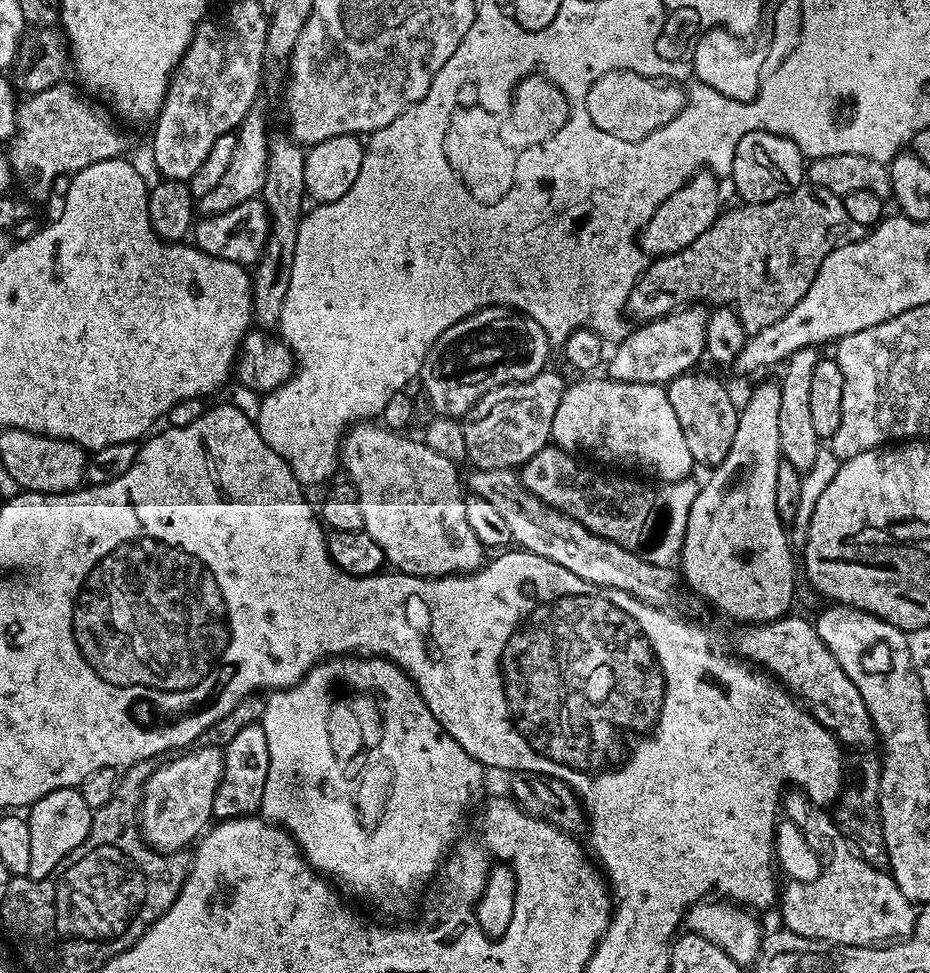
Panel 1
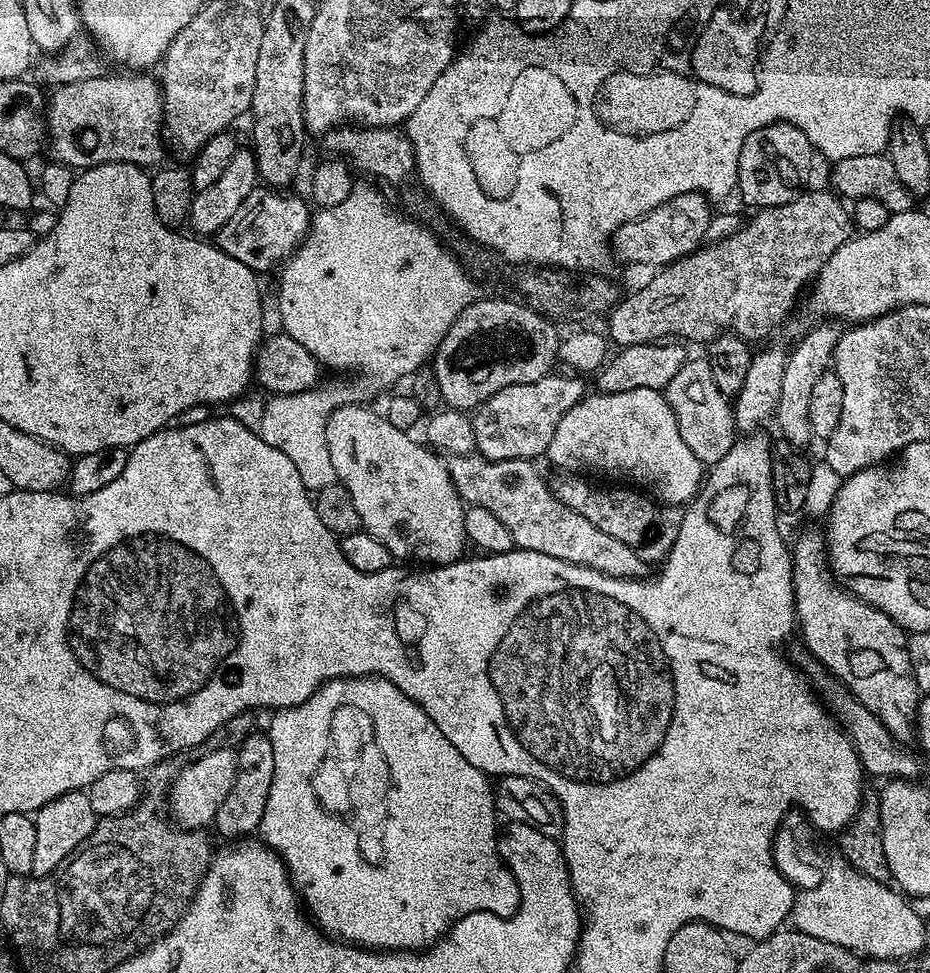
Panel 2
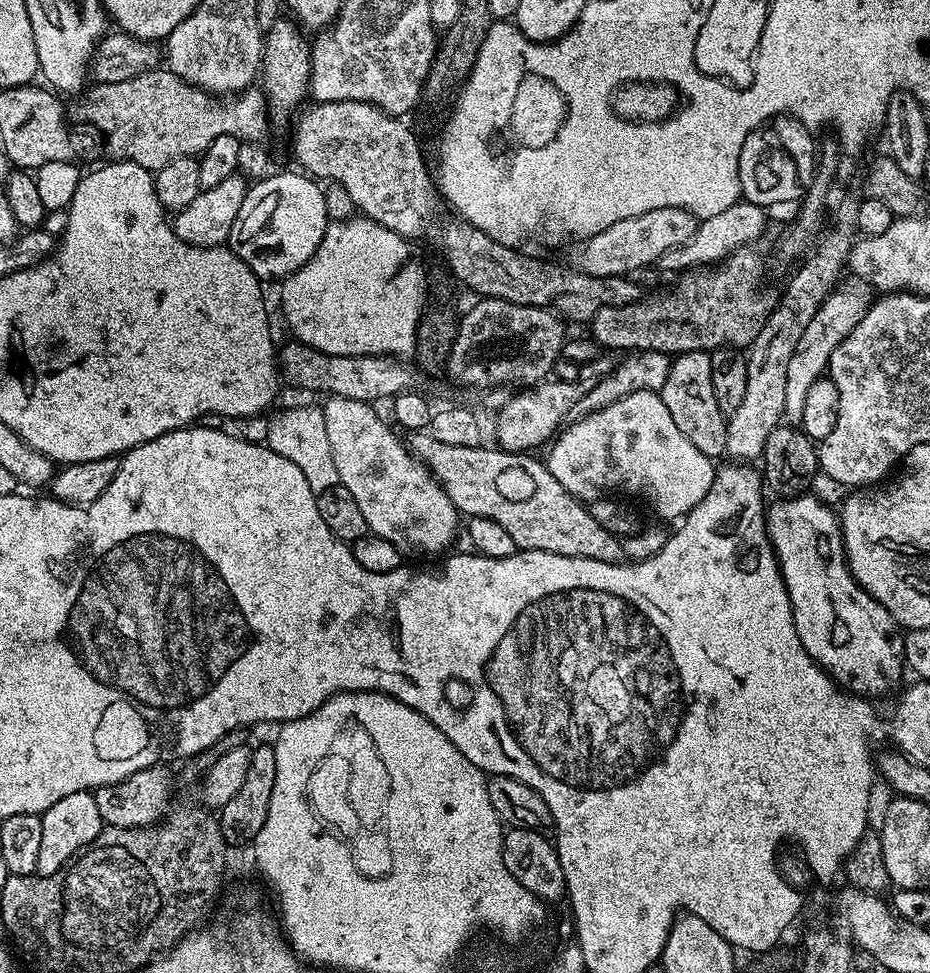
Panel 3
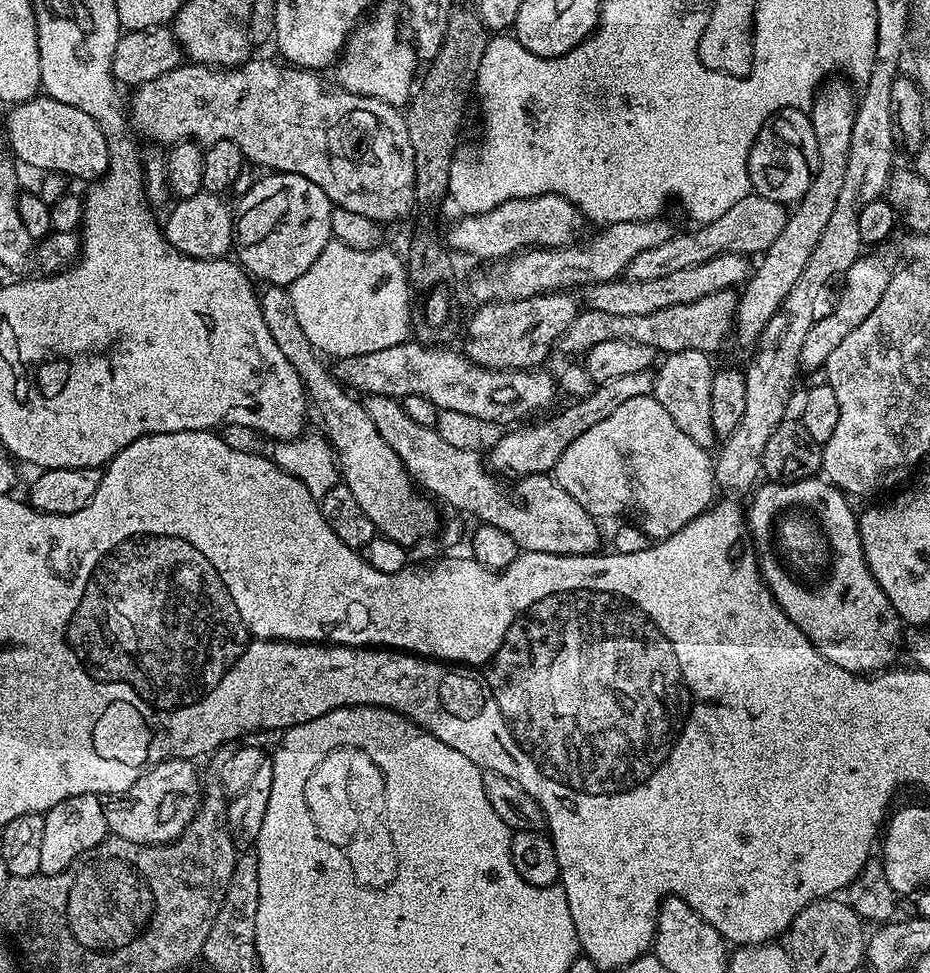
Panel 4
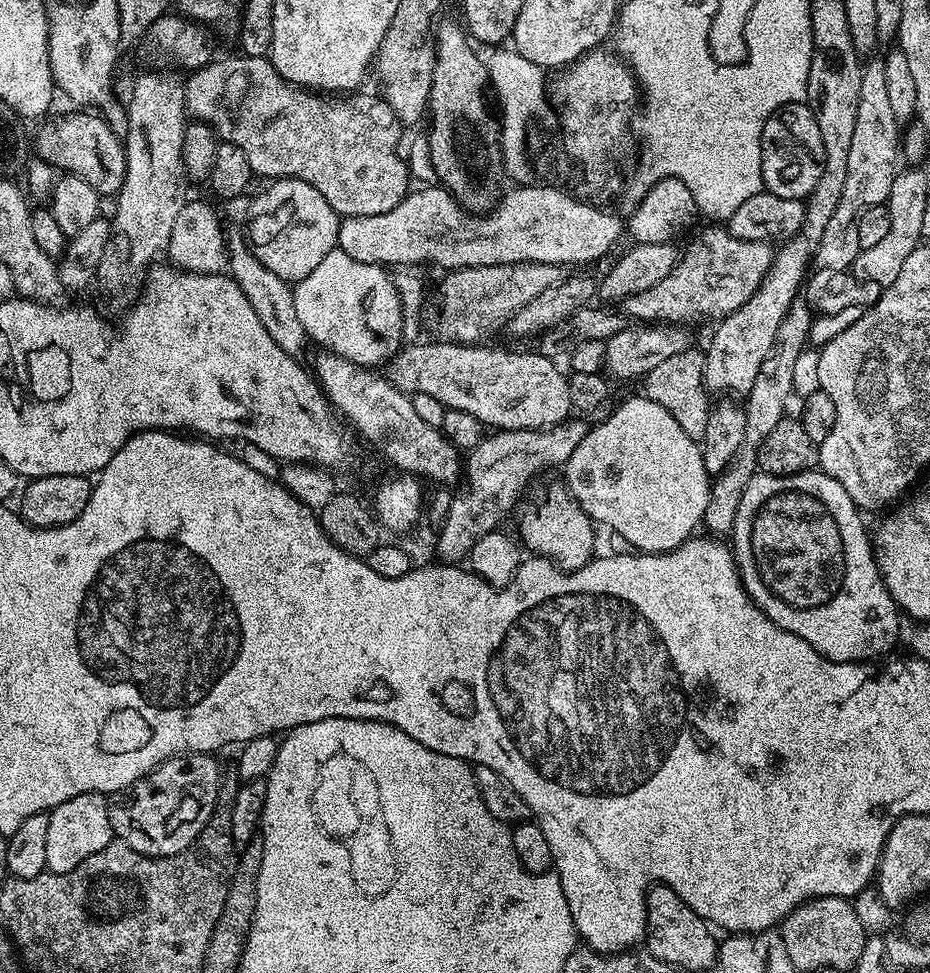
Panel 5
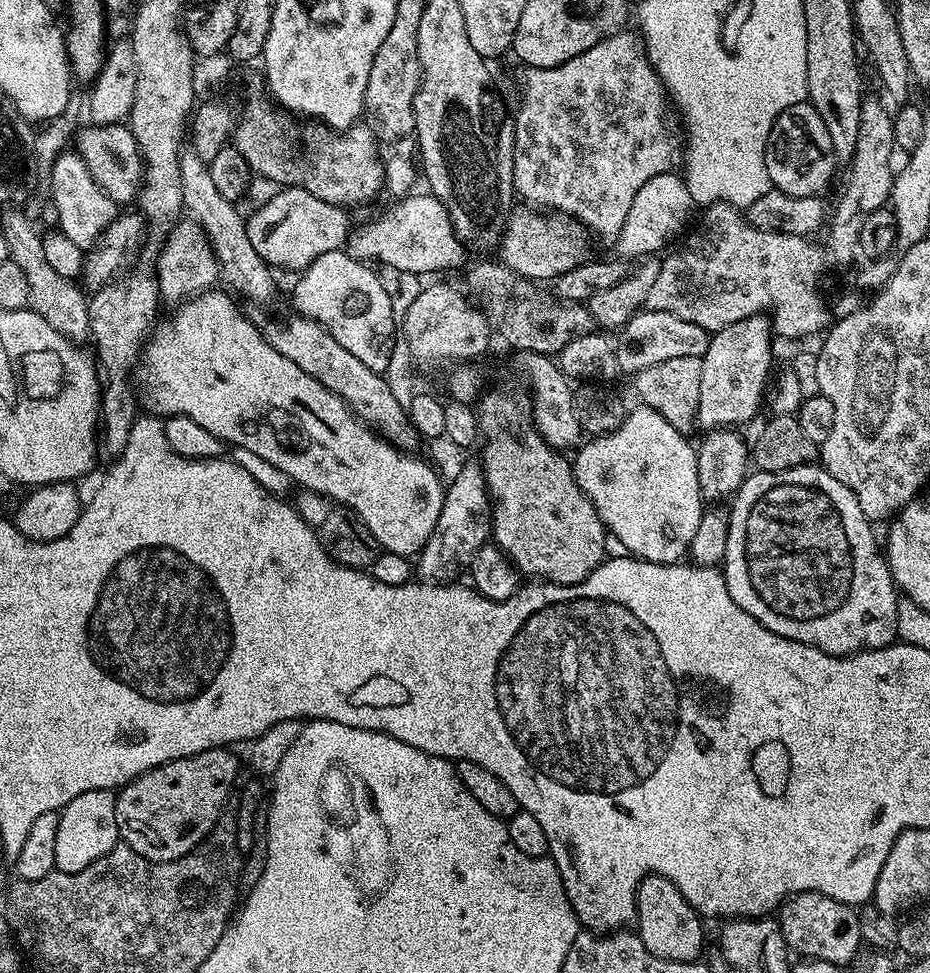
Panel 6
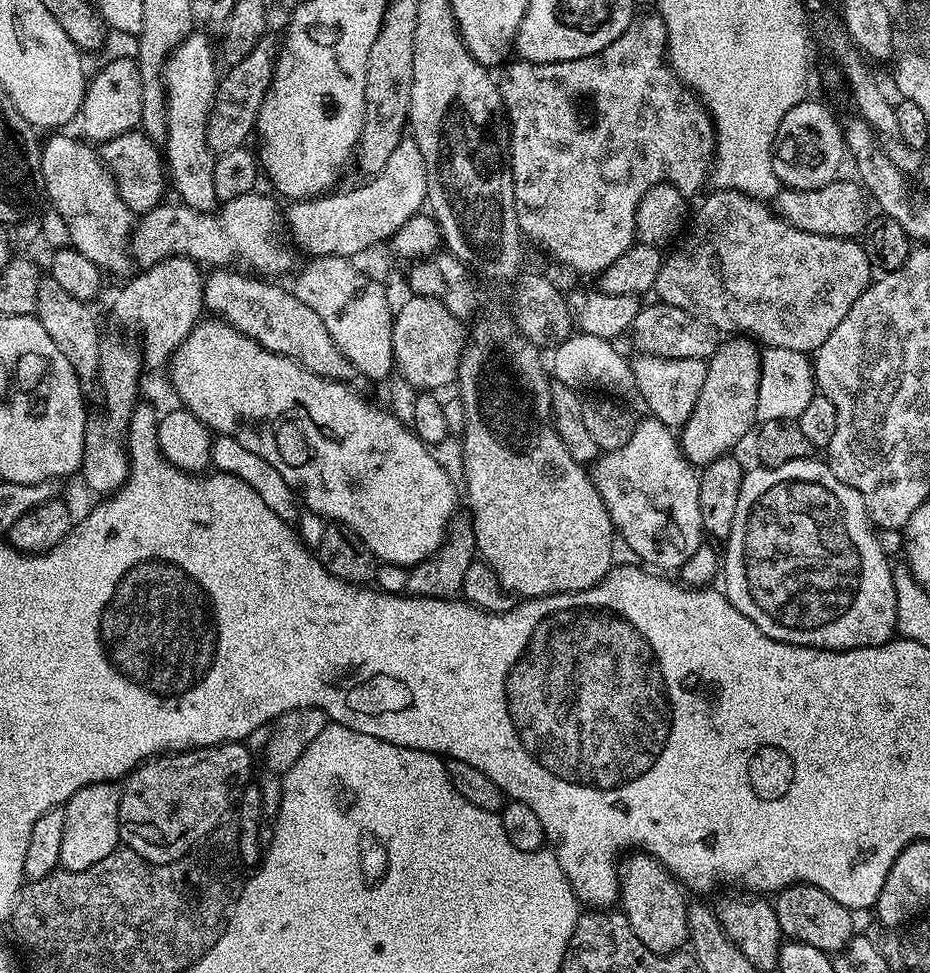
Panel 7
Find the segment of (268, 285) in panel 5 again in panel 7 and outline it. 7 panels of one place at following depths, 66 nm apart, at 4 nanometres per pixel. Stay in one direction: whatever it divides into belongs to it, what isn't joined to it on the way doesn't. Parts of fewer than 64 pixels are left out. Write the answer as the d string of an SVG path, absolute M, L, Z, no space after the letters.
M193 30L173 52L169 52L168 61L164 63L164 94L168 97L168 109L166 110L168 135L162 142L162 148L166 155L166 170L170 175L171 187L173 184L177 194L180 195L177 196L179 203L199 212L211 212L218 204L214 194L214 162L217 153L212 152L206 142L206 122L212 109L218 83L215 60L218 60L218 56L214 51L213 41L211 44L199 30Z

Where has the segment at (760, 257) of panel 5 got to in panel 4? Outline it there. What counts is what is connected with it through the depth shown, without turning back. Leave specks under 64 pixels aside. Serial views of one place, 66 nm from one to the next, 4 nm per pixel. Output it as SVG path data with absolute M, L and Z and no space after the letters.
M720 253L700 265L677 270L674 274L669 274L664 278L655 278L654 281L636 281L629 278L607 280L601 284L591 285L587 289L586 304L594 310L606 310L606 314L622 314L623 316L654 314L654 310L666 310L666 306L694 302L698 298L706 298L715 292L727 292L743 285L750 275L748 262L750 260L747 255Z

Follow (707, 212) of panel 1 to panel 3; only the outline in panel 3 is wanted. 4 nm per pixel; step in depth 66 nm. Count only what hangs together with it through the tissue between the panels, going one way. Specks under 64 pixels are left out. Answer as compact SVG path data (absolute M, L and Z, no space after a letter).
M669 206L638 214L634 218L622 218L614 226L606 226L602 234L594 234L588 240L573 243L567 249L567 263L576 271L591 276L628 276L636 274L647 264L655 265L662 256L693 238L698 217L684 208Z

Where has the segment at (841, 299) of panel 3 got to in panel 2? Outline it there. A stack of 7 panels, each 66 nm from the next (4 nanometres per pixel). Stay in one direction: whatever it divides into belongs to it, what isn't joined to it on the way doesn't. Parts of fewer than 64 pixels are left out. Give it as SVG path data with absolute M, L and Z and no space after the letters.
M816 322L788 352L786 370L782 370L782 394L778 394L774 424L780 427L779 435L791 444L804 446L807 440L813 439L810 430L810 393L814 390L818 378L822 378L822 374L833 367L841 331L839 323Z

